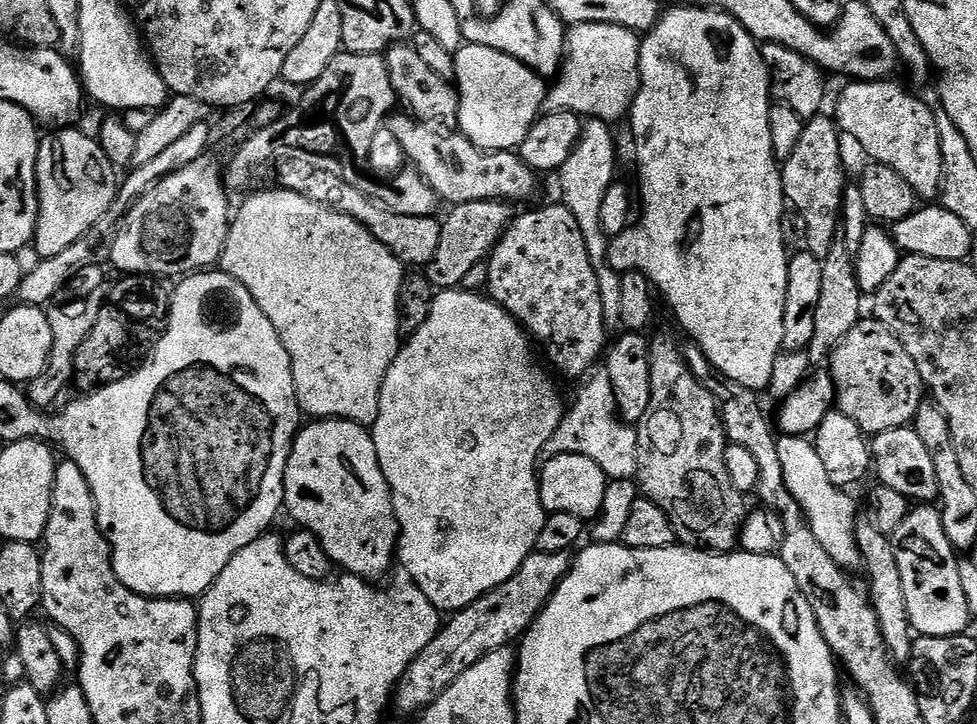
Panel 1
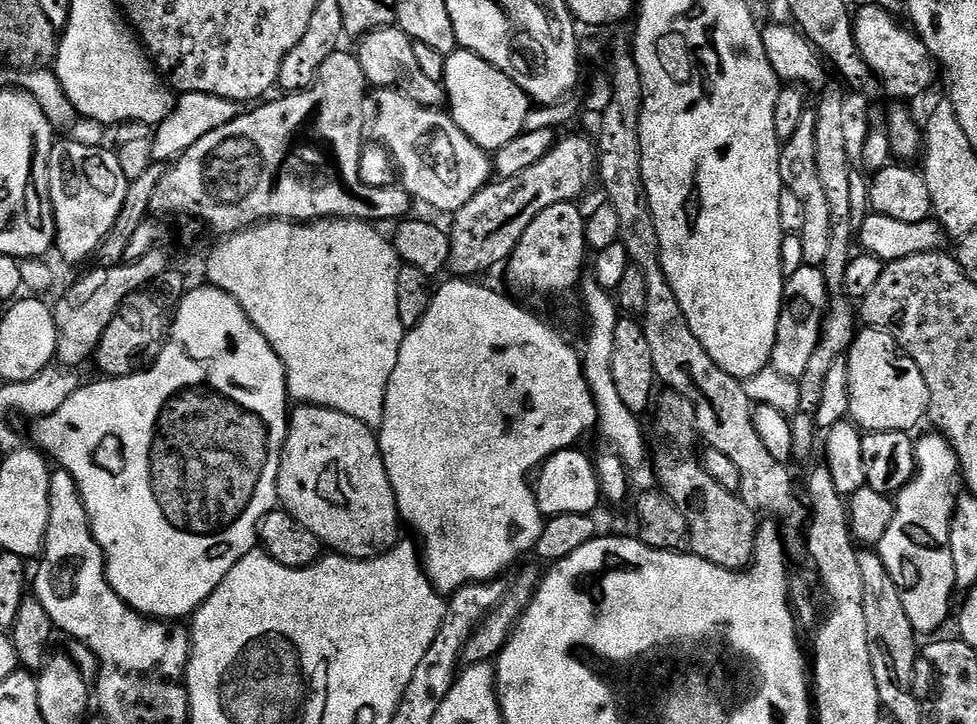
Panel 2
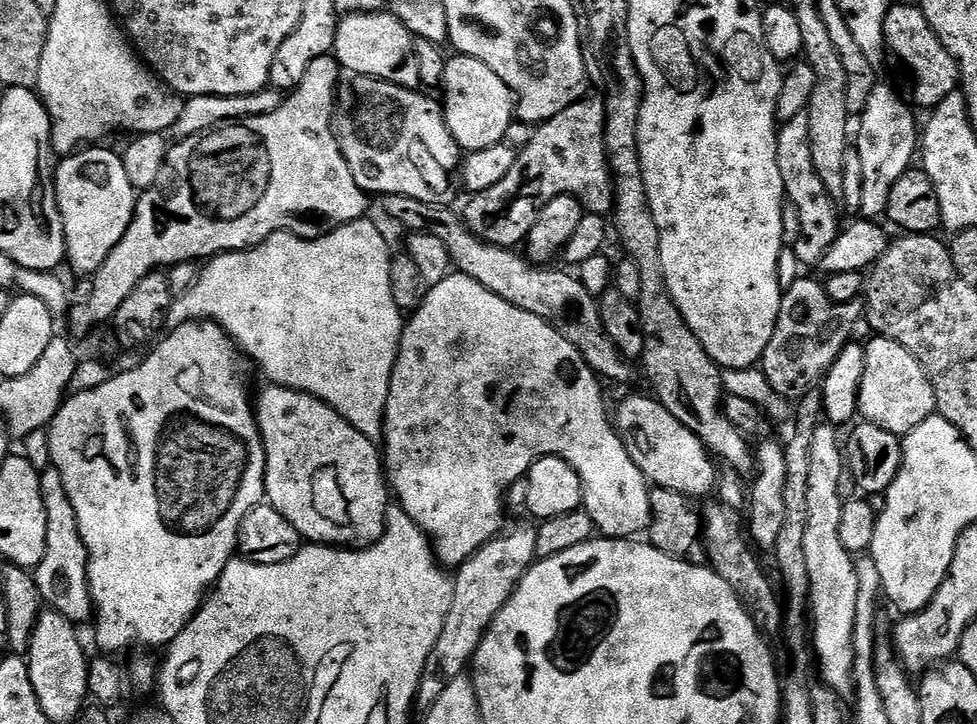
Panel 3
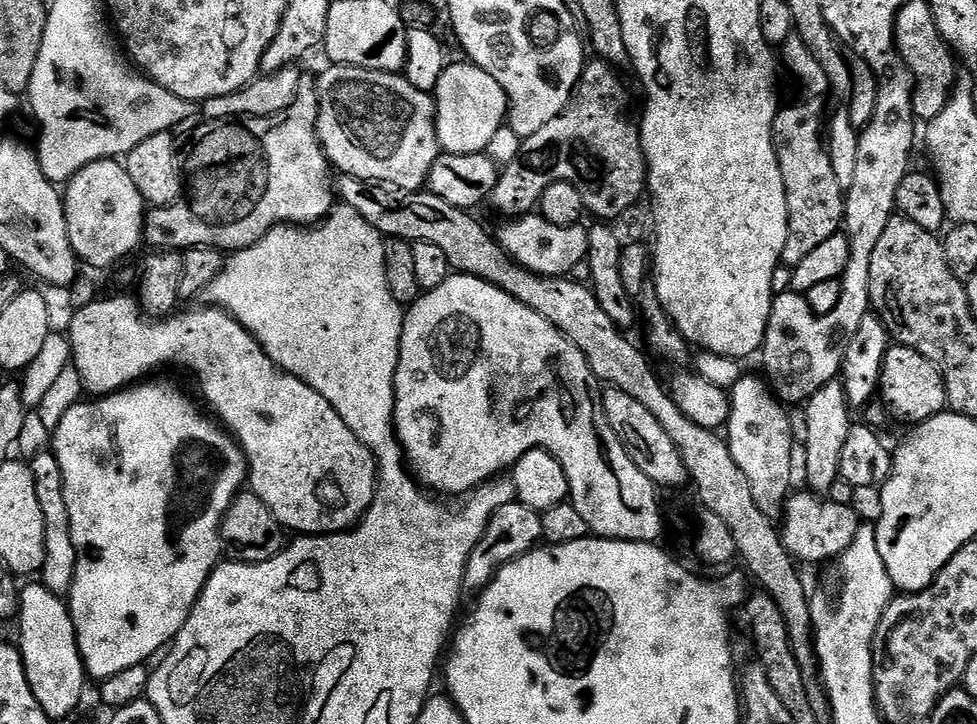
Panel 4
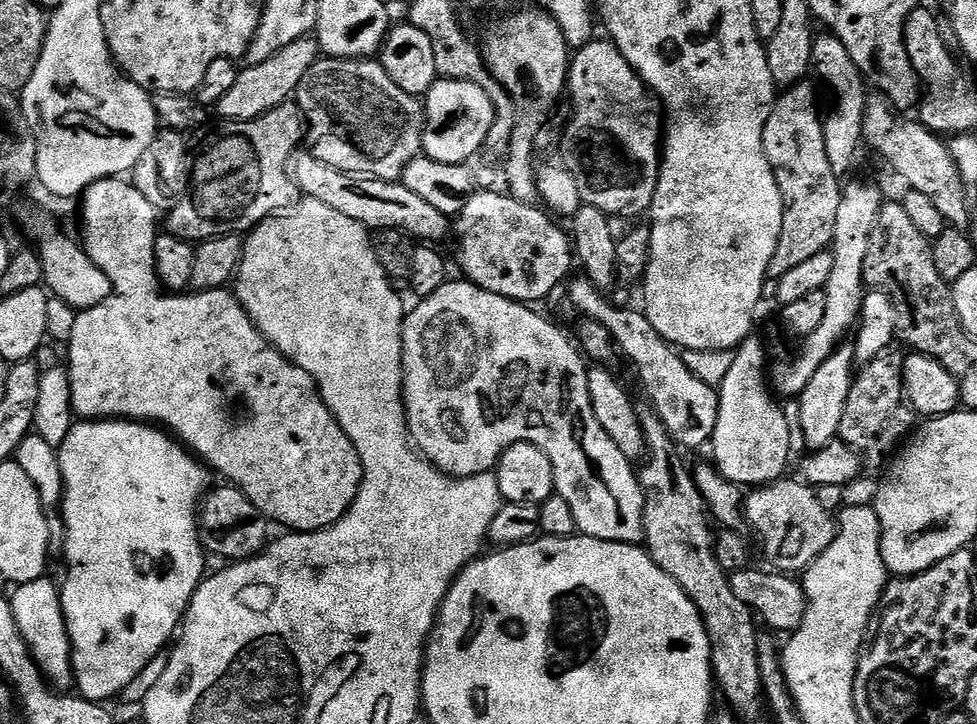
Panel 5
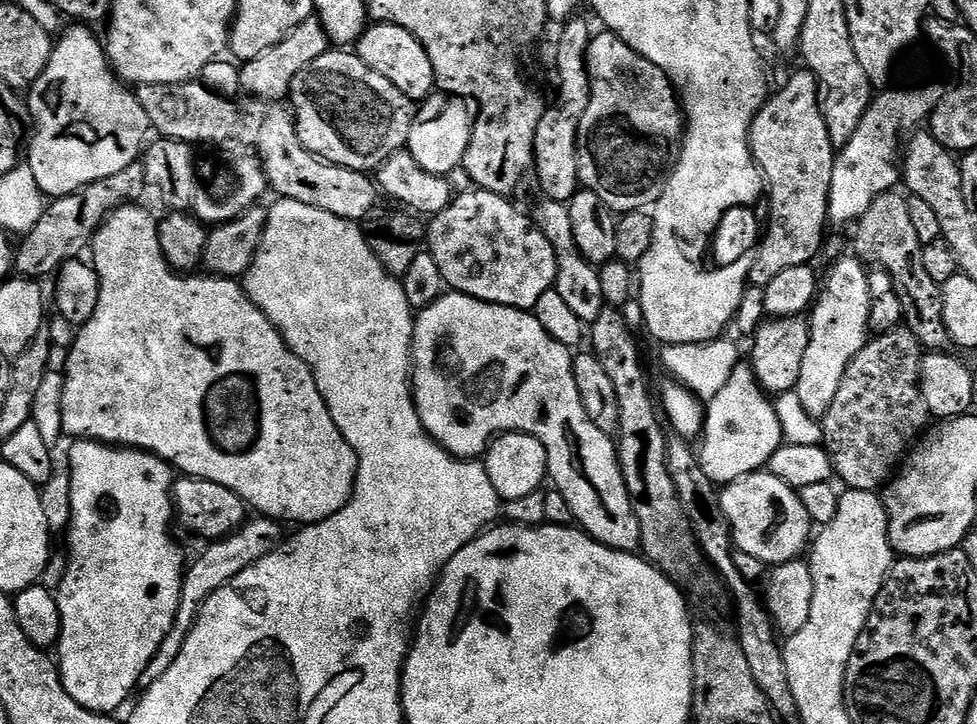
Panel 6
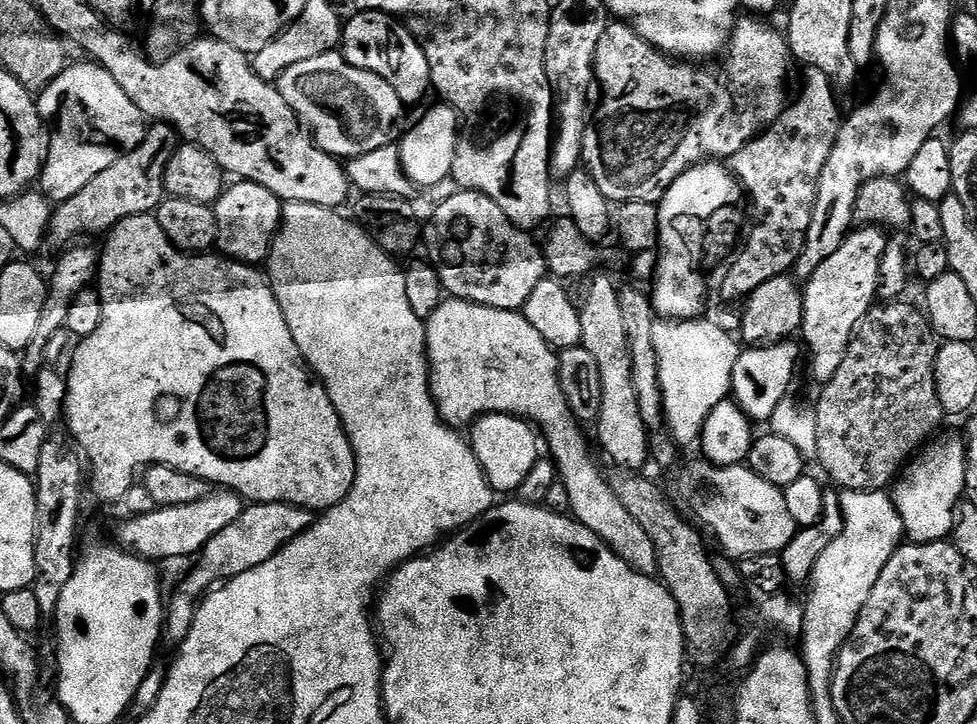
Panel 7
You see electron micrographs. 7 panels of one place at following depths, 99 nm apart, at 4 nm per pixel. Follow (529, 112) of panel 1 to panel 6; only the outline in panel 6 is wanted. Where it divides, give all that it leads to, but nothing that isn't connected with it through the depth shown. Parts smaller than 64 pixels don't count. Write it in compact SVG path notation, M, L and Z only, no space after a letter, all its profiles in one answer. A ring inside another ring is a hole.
M433 94L415 109L410 134L406 141L406 151L430 174L447 177L448 172L463 165L466 146L472 137L473 113L469 105L459 96Z

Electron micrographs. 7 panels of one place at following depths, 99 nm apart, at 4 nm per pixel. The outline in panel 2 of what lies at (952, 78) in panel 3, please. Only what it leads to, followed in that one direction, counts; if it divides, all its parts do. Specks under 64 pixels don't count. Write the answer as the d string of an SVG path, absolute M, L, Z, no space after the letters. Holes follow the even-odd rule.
M868 2L861 6L860 13L855 13L854 38L873 77L877 81L884 80L885 90L904 100L916 100L935 82L938 65L915 31L907 23L899 24L896 20L899 19L893 13L882 10L875 2Z

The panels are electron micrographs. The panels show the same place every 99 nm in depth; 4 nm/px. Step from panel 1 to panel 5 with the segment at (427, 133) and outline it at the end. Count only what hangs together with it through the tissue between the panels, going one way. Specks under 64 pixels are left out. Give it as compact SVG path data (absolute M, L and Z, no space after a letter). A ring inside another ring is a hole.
M321 58L300 83L298 96L305 100L308 111L307 147L316 159L339 172L399 181L404 167L421 155L421 105L417 97L406 95L375 59Z

